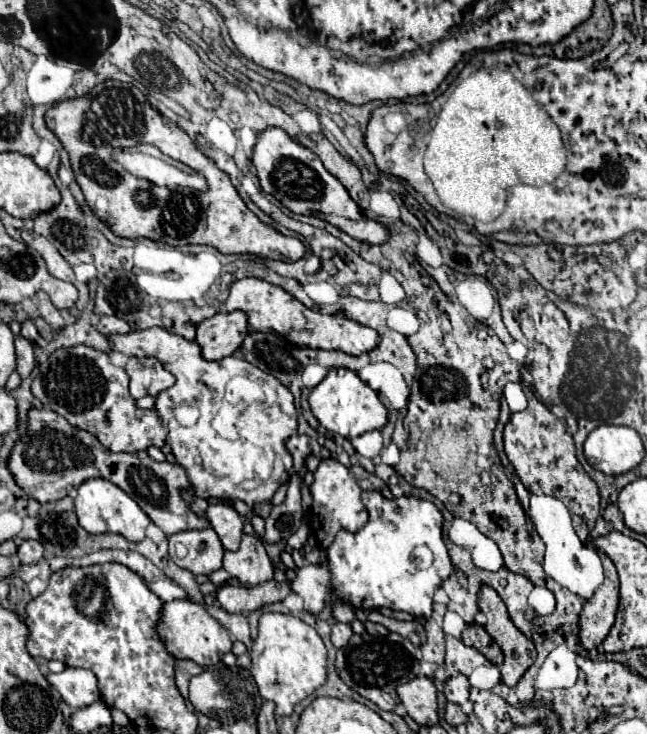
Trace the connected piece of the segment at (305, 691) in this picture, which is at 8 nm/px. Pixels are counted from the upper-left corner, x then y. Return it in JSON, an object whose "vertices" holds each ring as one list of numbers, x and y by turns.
{"vertices":[[263,613,259,617,259,633,253,641,251,651,251,669,259,695,275,703,275,715,291,715,295,703,311,695,327,679,327,649,313,627,301,619,285,613]]}

